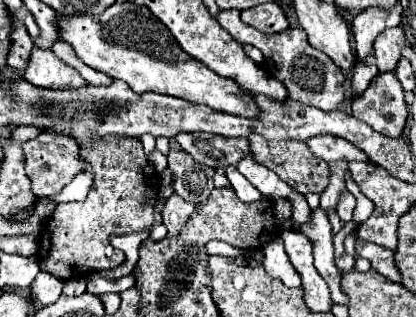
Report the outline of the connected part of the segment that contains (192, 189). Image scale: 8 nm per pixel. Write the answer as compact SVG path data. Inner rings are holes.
M171 148L167 154L167 166L171 170L171 186L161 188L161 198L169 200L175 194L183 196L187 202L201 204L209 198L213 184L215 188L231 186L227 176L221 170L213 170L209 166L197 164L185 150ZM215 174L215 176L213 176Z

